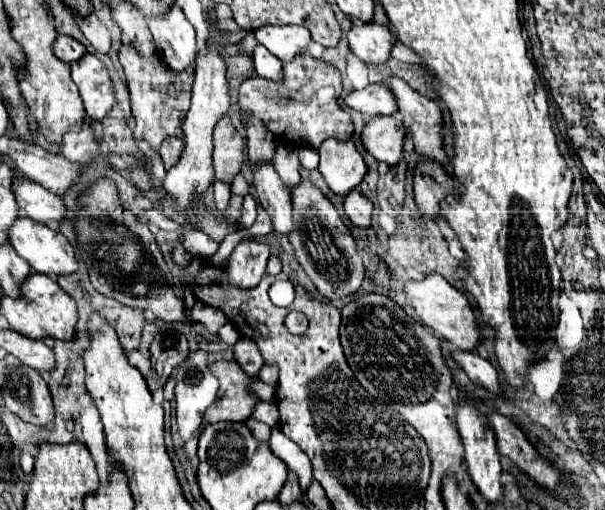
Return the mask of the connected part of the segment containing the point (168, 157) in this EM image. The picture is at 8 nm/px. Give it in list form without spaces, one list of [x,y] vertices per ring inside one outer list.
[[[166,138],[162,142],[162,148],[160,148],[160,156],[162,156],[162,162],[164,162],[164,168],[170,170],[172,164],[180,158],[180,152],[182,152],[182,140],[180,138]]]

